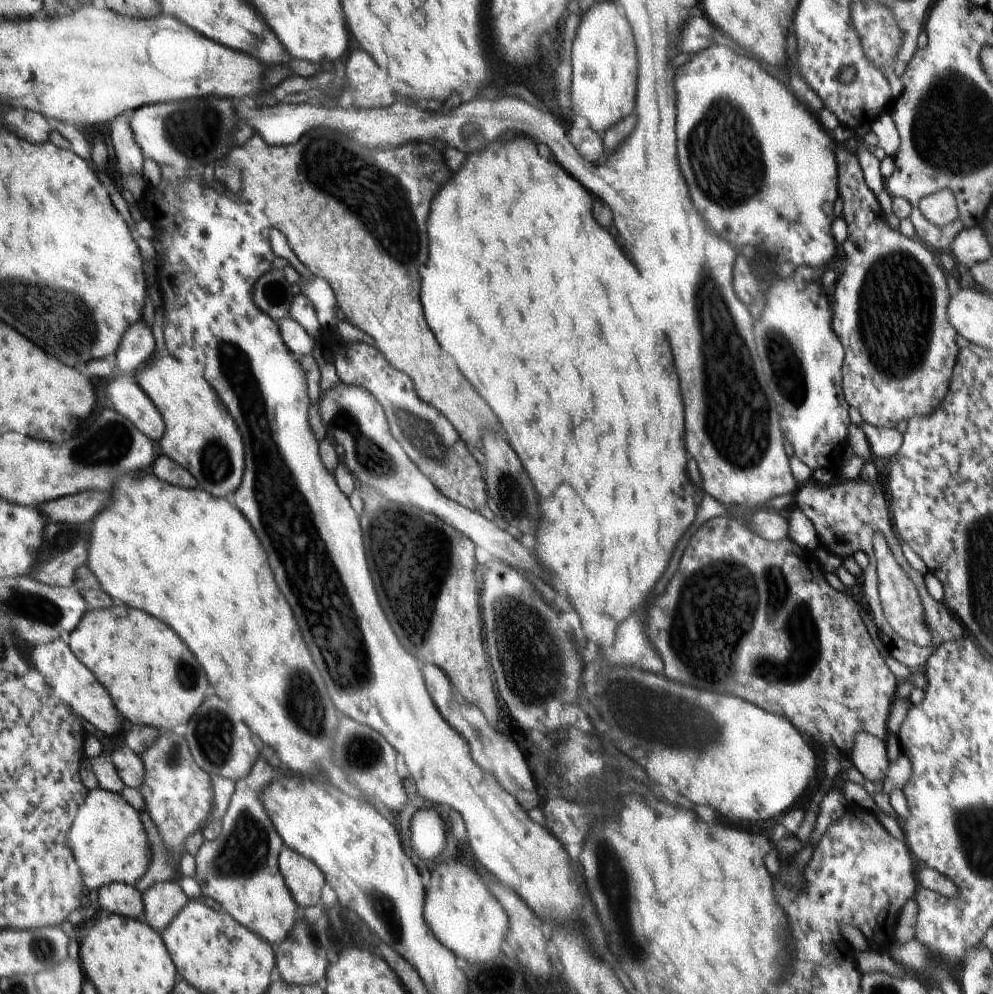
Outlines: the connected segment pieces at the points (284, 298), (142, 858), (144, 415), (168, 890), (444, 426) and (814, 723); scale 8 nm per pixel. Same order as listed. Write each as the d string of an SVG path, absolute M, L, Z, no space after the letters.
M272 268L266 274L260 276L260 280L254 286L254 302L272 314L274 320L282 320L288 317L290 304L296 296L290 282L286 282L284 272L280 268Z
M90 790L73 820L73 827L70 828L70 846L72 846L74 857L85 877L86 886L90 890L98 890L100 887L110 883L122 883L135 886L136 882L144 876L150 864L150 848L148 848L148 836L142 826L142 820L138 812L122 800L122 795L112 794L108 790Z
M117 373L106 386L107 398L114 410L137 425L150 440L162 440L166 428L159 410L134 380L134 375Z
M161 882L150 886L142 893L145 904L146 922L158 934L162 934L168 924L178 916L188 897L177 882Z
M335 328L326 332L320 331L316 339L320 350L332 356L341 382L362 386L383 406L394 440L398 441L410 460L430 479L438 492L474 512L492 506L486 494L483 468L472 457L467 444L450 421L434 406L420 400L412 380L404 372L392 368L382 353L367 343L346 342Z
M721 515L707 520L696 534L692 534L692 538L682 554L676 576L666 586L666 592L662 596L658 596L656 602L652 604L648 620L650 620L650 624L648 624L650 640L652 640L654 648L658 650L658 654L662 656L664 674L670 680L676 680L680 684L688 684L688 686L694 686L700 690L706 690L706 688L720 690L719 693L751 702L754 706L758 706L770 714L784 715L800 730L802 736L807 737L813 745L820 746L823 750L834 745L841 754L850 754L858 732L872 734L874 738L883 741L890 736L886 722L888 722L898 686L894 672L890 670L880 655L880 651L874 645L854 599L848 593L834 589L828 580L814 568L814 564L808 561L804 562L800 556L800 548L788 537L780 542L770 542L758 534L750 532L742 525L737 516L726 518Z

